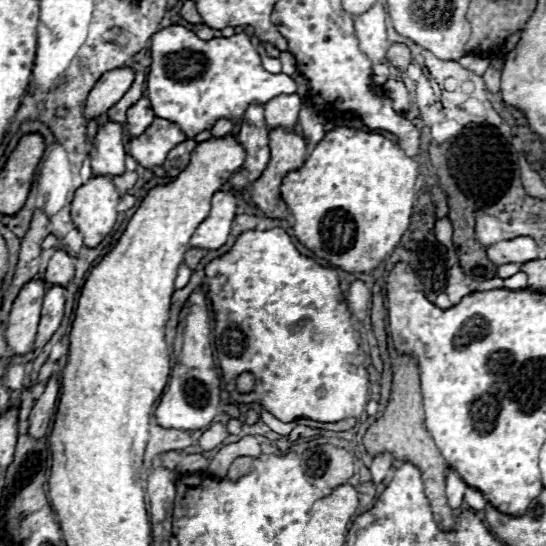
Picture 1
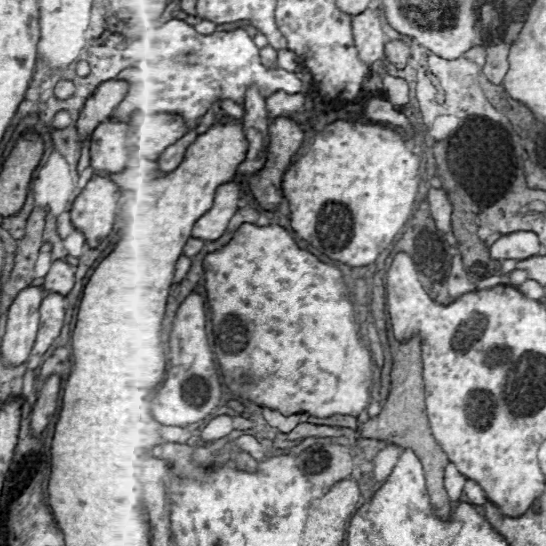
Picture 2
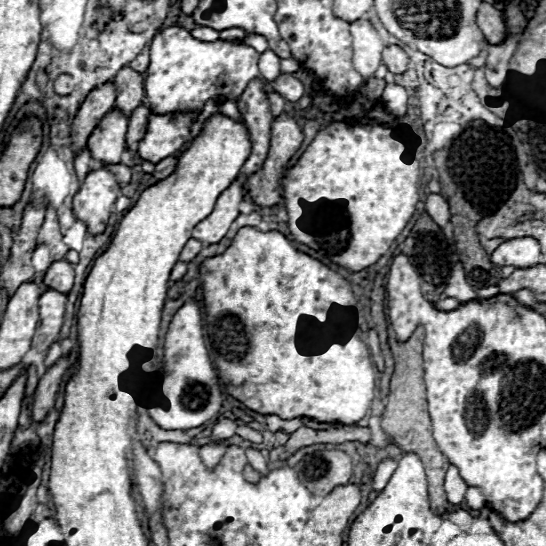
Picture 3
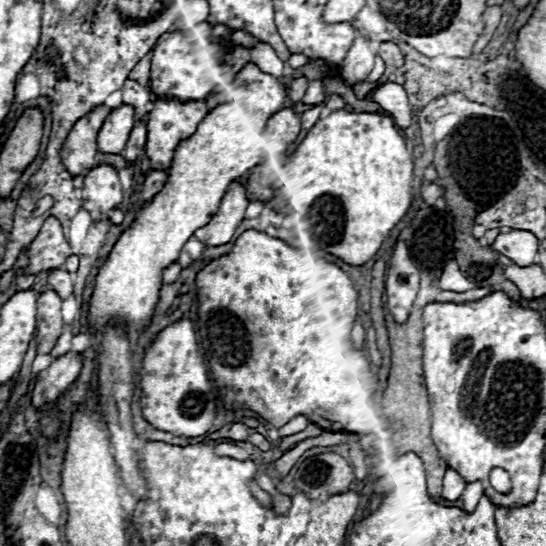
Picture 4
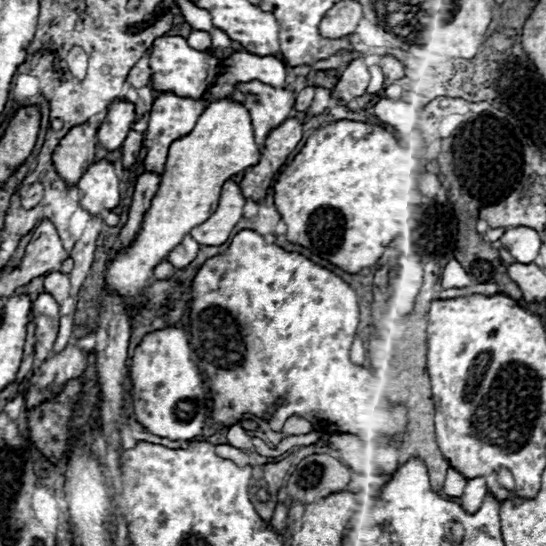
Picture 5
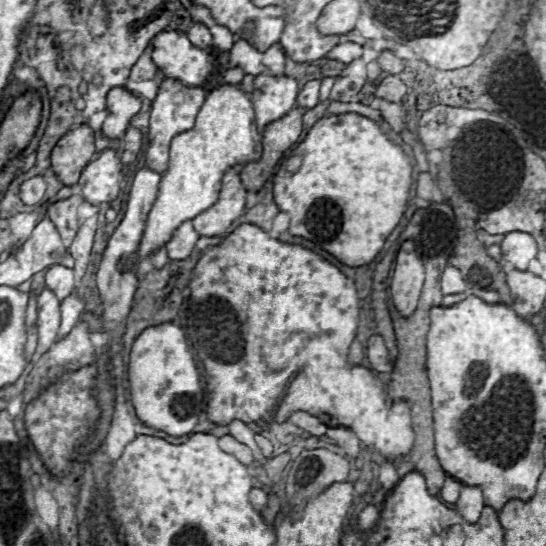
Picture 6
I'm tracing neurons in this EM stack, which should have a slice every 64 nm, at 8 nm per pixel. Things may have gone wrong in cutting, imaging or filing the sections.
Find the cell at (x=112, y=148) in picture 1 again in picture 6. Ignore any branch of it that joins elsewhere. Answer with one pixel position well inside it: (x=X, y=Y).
(x=122, y=106)

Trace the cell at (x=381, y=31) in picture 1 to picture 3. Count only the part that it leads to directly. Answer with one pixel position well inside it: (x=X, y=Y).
(x=367, y=45)

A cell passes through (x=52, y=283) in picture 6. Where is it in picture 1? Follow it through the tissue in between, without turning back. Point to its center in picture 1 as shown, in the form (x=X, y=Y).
(x=61, y=271)

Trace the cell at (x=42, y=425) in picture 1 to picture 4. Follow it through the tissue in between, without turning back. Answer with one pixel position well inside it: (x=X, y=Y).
(x=51, y=385)

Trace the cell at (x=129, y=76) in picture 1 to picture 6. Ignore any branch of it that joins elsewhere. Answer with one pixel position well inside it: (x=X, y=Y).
(x=77, y=148)

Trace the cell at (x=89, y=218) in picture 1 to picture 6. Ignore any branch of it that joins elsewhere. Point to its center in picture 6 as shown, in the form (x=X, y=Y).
(x=100, y=183)

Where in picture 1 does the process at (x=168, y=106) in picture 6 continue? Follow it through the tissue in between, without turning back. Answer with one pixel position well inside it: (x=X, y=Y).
(x=149, y=149)

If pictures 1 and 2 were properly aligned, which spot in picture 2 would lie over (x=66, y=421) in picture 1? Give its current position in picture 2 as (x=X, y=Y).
(x=66, y=426)

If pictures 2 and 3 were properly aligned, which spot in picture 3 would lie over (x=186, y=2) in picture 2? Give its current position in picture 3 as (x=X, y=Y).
(x=186, y=7)

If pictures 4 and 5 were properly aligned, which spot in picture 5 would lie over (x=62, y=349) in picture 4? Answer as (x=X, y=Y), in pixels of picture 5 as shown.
(x=59, y=350)

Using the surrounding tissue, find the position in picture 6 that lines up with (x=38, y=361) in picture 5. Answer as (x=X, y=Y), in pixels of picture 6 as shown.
(x=39, y=355)

